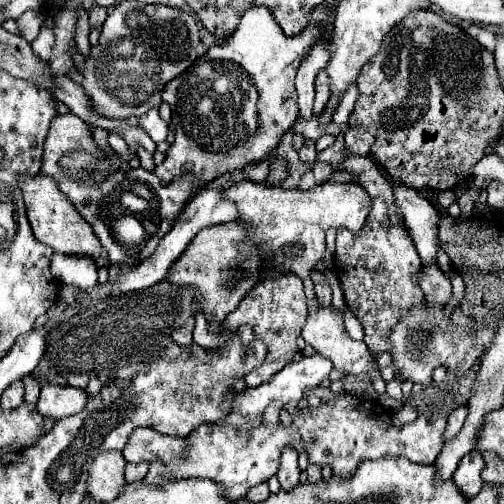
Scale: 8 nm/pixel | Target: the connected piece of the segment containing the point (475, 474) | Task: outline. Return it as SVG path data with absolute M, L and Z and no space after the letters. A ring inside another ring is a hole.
M472 450L468 456L462 458L458 470L454 472L454 484L456 488L466 496L466 498L472 498L480 492L482 488L482 478L480 478L480 472L484 468L484 460L480 456L478 450Z

